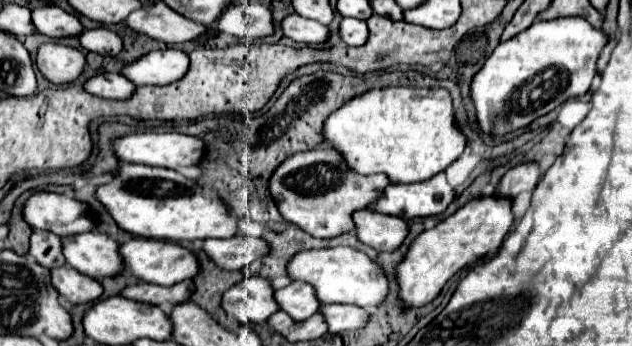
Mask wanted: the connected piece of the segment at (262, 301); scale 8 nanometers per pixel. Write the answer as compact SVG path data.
M255 275L229 287L223 293L221 307L229 317L245 325L261 325L279 309L271 283Z

